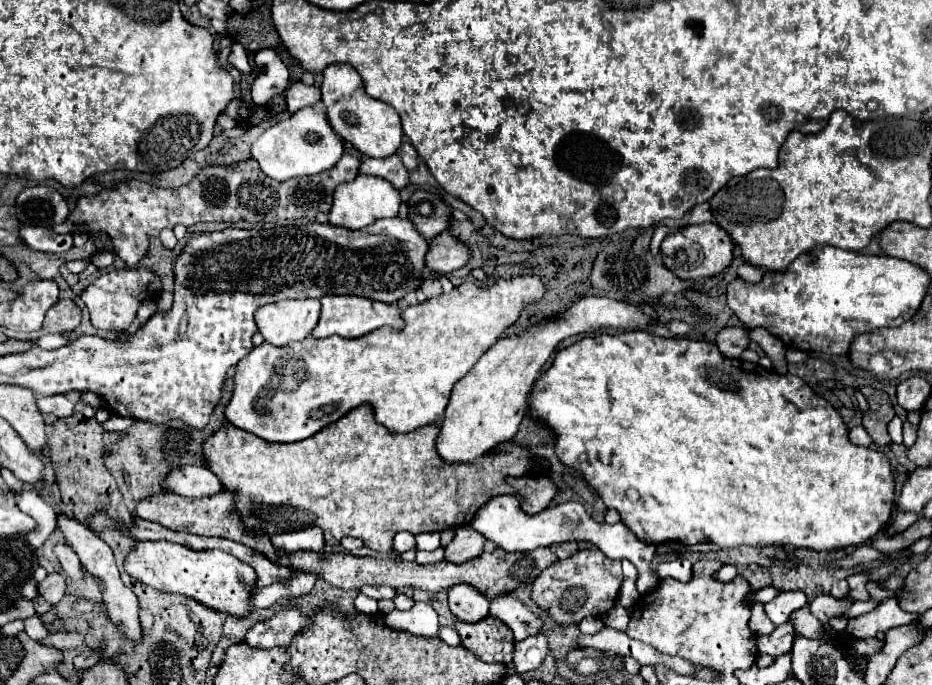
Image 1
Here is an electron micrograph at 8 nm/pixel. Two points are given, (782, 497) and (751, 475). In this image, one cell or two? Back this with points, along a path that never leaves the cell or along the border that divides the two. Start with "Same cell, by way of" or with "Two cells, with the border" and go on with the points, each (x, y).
Same cell, by way of (779, 496), (765, 480)

